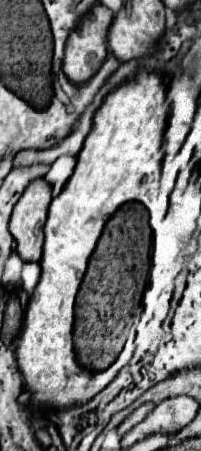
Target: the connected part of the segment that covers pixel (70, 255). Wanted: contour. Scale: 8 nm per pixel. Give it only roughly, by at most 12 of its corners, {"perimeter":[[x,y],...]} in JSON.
{"perimeter":[[139,67],[93,115],[51,201],[17,337],[33,403],[97,395],[133,355],[73,355],[75,297],[109,217],[161,197],[169,85]]}

